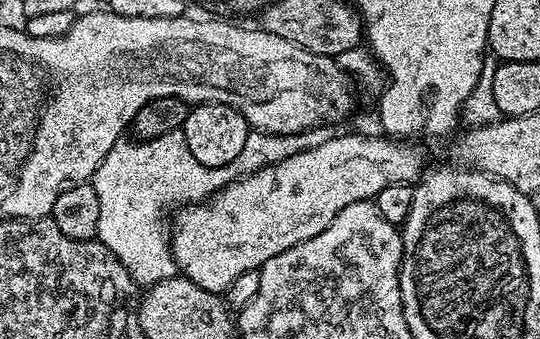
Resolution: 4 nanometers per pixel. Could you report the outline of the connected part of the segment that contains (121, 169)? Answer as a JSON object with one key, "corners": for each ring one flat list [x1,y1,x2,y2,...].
{"corners":[[176,130,170,132,168,135,160,136,154,140,146,141,121,141,114,145,114,149,110,149,110,153,106,153,106,157,102,161,102,165,98,165,98,169,93,173,90,180,94,193,98,193,98,233,96,239,99,242,105,243,112,252,118,257,118,261,122,261,122,265,129,273,132,278,136,280,137,284,140,285,151,285,157,283,162,278,161,272,152,271,152,259,148,254,151,251,157,251,158,254,167,256,170,251,170,235,166,230,166,219,164,223,164,210,167,209,168,203,176,203,175,205,191,205,194,203,203,203,212,198,217,191,220,191,225,187,227,183,233,183,235,179,241,178,246,175,253,175,258,169,263,167,269,167,274,165,278,161,286,161,286,157,294,157,294,153,302,153,305,149,303,142,294,141,293,136,290,135,279,135,278,133,266,133,265,131,253,131,249,130,248,136,246,137,246,145,242,149,242,153,238,153,238,157,234,161,230,161,224,167,207,167,202,165,202,161,198,161,198,157,194,157,194,153,190,153,190,145,186,145,186,137,184,136,183,130]]}

